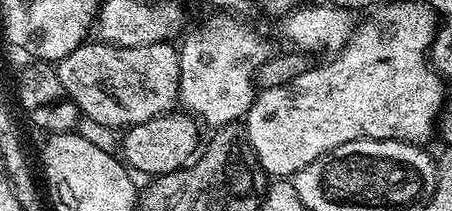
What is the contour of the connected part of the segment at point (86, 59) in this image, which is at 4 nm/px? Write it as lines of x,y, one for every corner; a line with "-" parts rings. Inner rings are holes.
87,40
56,64
64,92
98,126
122,126
129,128
144,120
152,120
161,114
171,113
179,105
180,60
177,49
169,41
146,44
143,47
114,46
101,40
-
110,98
118,106
110,106

